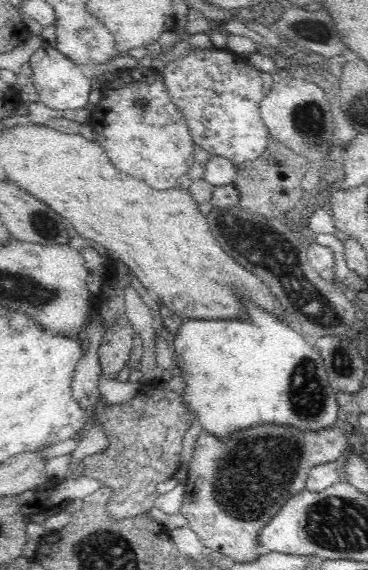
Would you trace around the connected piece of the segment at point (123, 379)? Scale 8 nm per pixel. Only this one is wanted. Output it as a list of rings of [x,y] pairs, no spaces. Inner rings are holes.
[[[125,366],[123,371],[118,373],[116,379],[101,376],[98,387],[103,403],[109,405],[123,404],[123,402],[127,402],[127,400],[131,400],[137,396],[141,382],[129,379],[132,371],[131,368]]]

